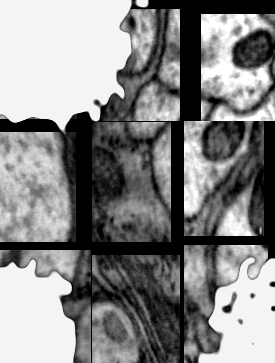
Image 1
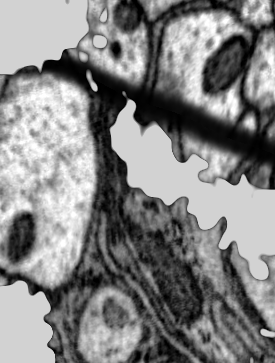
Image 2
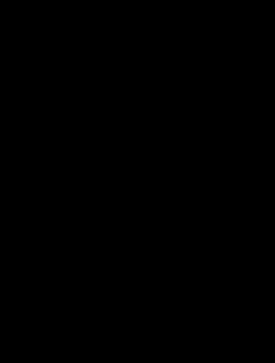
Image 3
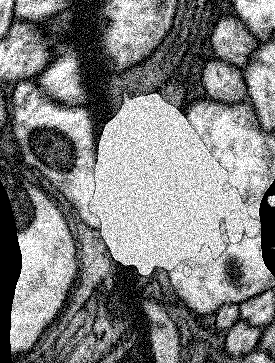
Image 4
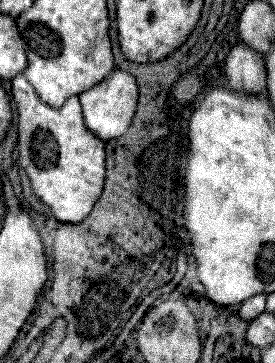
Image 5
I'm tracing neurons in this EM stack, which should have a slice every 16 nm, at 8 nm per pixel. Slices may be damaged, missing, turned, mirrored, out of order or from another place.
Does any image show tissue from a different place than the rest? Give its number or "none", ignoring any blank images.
none

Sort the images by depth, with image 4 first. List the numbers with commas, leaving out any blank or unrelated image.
4, 1, 2, 5

